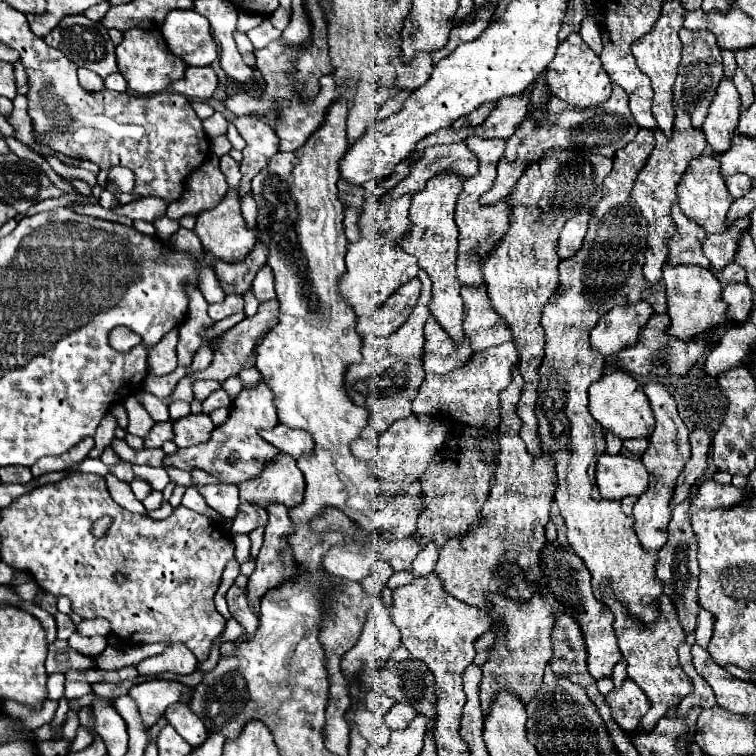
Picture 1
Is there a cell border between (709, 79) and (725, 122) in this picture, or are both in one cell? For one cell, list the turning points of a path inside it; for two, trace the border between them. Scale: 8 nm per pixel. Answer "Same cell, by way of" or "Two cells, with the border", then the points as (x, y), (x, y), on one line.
Two cells, with the border (701, 130), (701, 126), (708, 116), (710, 105), (716, 96), (716, 91), (723, 78), (725, 78)

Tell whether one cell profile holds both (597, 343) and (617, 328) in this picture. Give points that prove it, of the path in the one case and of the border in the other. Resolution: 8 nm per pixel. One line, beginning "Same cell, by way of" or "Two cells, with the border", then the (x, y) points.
Same cell, by way of (608, 339)

